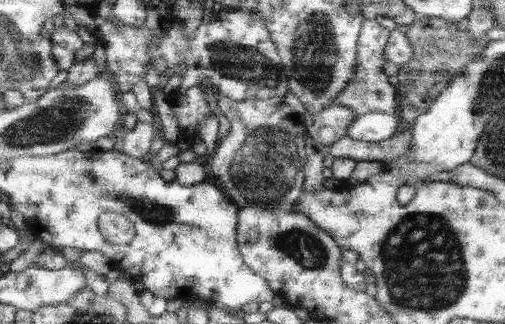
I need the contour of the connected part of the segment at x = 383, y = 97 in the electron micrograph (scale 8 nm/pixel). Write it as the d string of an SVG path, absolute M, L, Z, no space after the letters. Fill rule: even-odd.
M375 19L364 20L357 39L357 68L354 79L340 92L336 103L353 109L357 115L370 112L396 114L399 106L397 89L388 82L388 76L382 69L385 62L384 48L389 38L389 31Z

